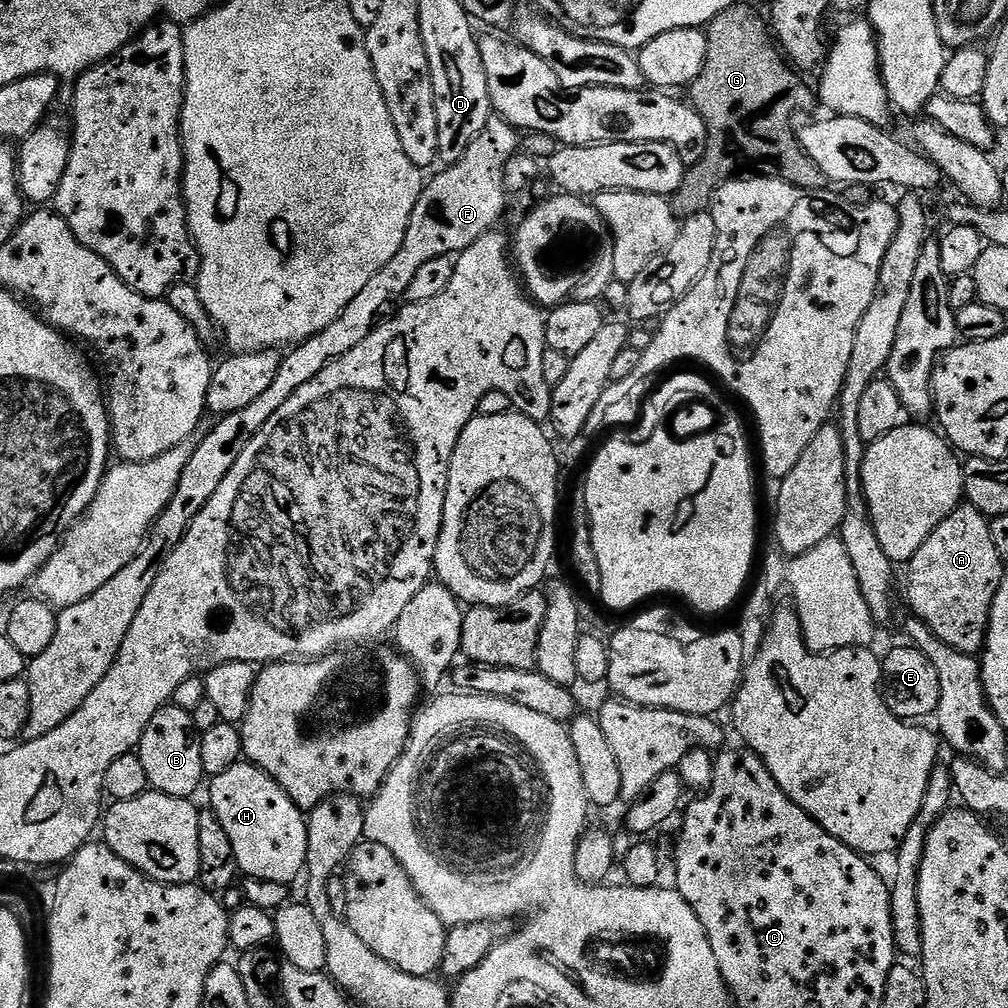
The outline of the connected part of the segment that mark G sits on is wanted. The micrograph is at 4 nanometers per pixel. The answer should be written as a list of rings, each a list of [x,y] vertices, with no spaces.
[[[738,2],[722,10],[722,14],[718,14],[706,25],[706,35],[706,62],[698,78],[694,78],[690,85],[690,103],[692,109],[702,118],[708,137],[704,140],[702,158],[685,171],[682,186],[678,186],[678,190],[670,198],[672,213],[676,219],[683,222],[694,214],[709,211],[718,189],[733,179],[743,164],[749,164],[752,170],[764,170],[767,169],[764,168],[767,164],[772,164],[771,171],[775,179],[785,180],[787,184],[811,192],[827,189],[830,184],[828,177],[822,174],[822,170],[818,170],[818,162],[814,162],[814,158],[810,158],[810,154],[802,150],[797,129],[792,129],[792,115],[806,111],[812,103],[815,105],[818,100],[817,93],[813,89],[811,92],[800,81],[801,73],[782,55],[774,43],[765,17],[763,20],[750,5]]]

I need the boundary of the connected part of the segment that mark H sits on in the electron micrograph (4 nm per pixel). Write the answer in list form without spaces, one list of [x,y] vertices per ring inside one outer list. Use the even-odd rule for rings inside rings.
[[[247,762],[230,766],[226,774],[211,777],[208,788],[210,810],[222,822],[222,830],[230,838],[230,846],[234,846],[234,858],[238,862],[240,872],[245,877],[266,878],[266,882],[278,882],[291,885],[305,871],[306,846],[308,845],[308,821],[305,813],[261,768]]]

